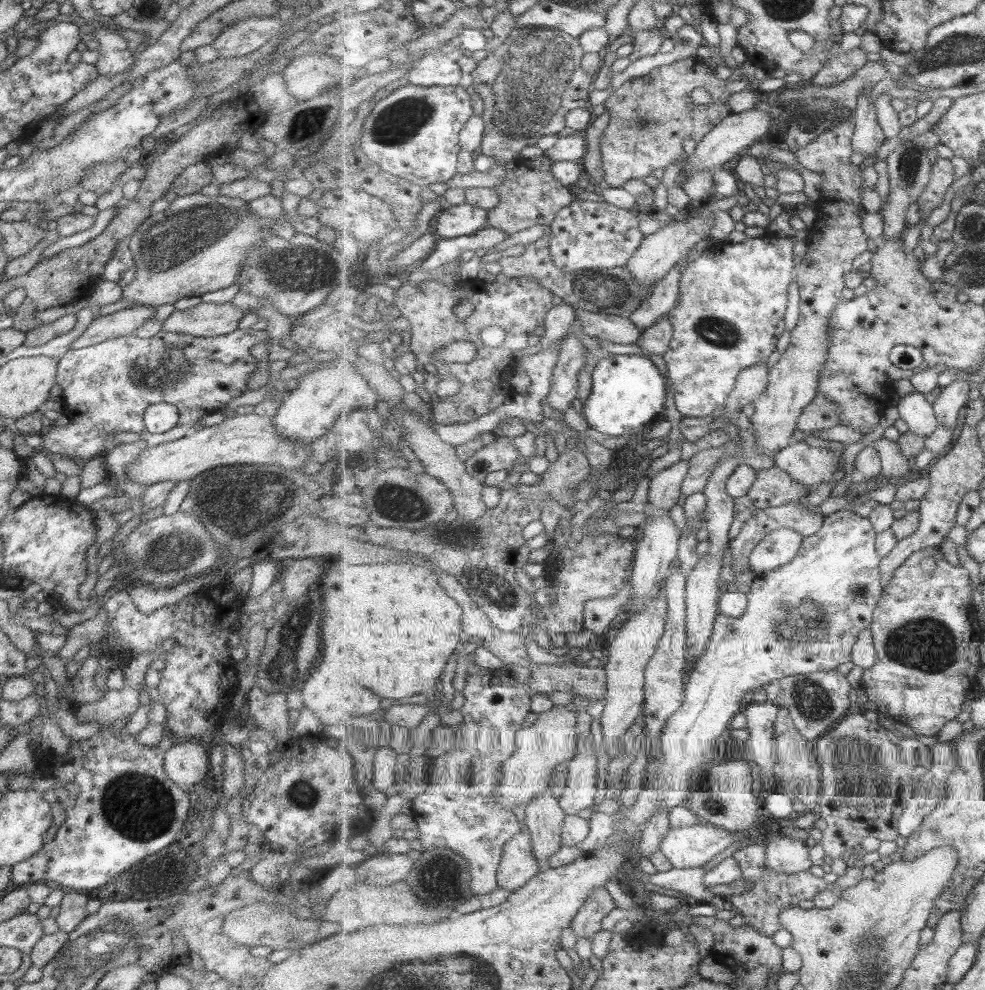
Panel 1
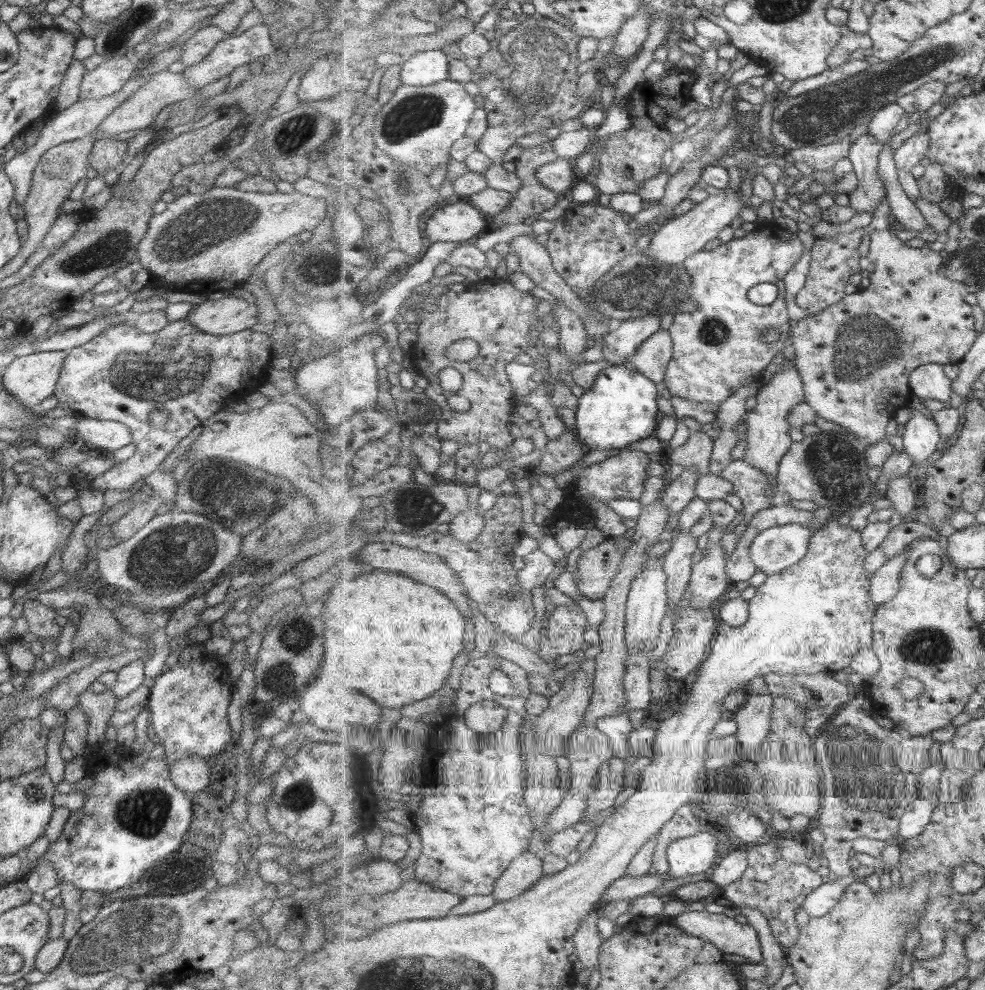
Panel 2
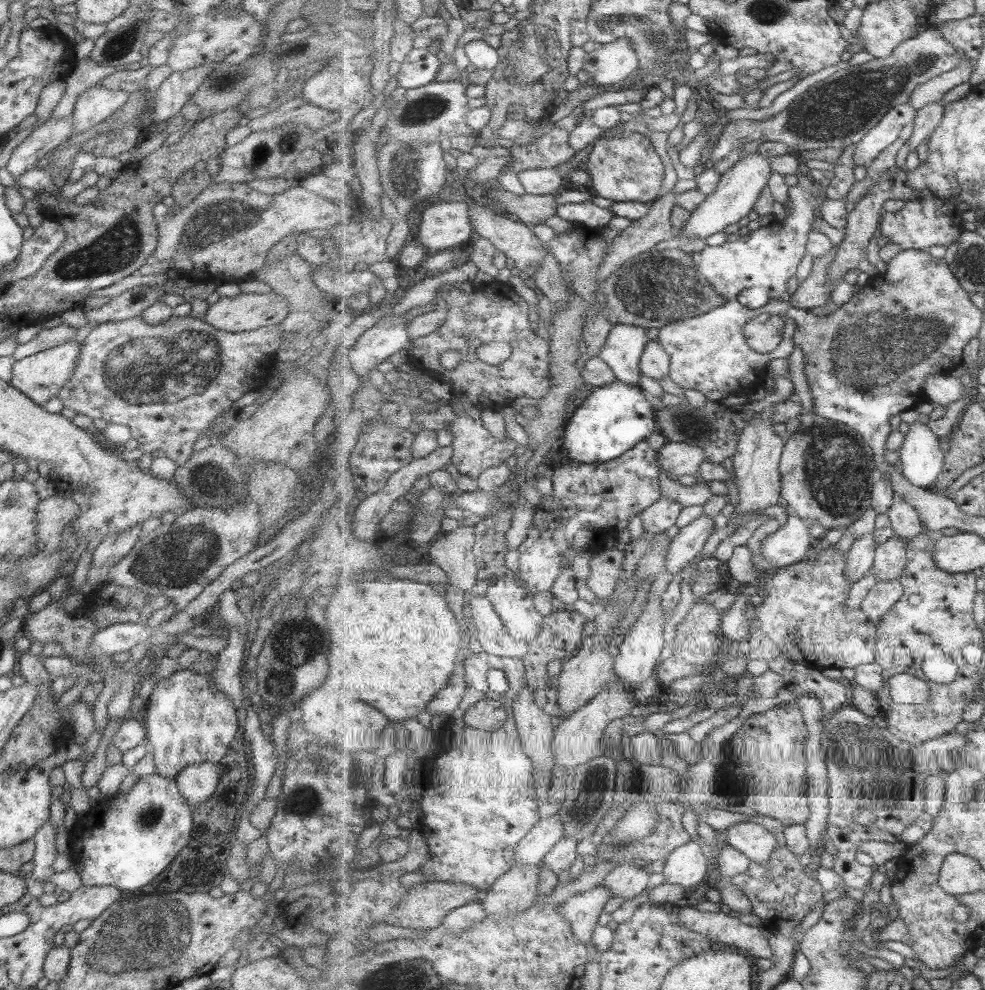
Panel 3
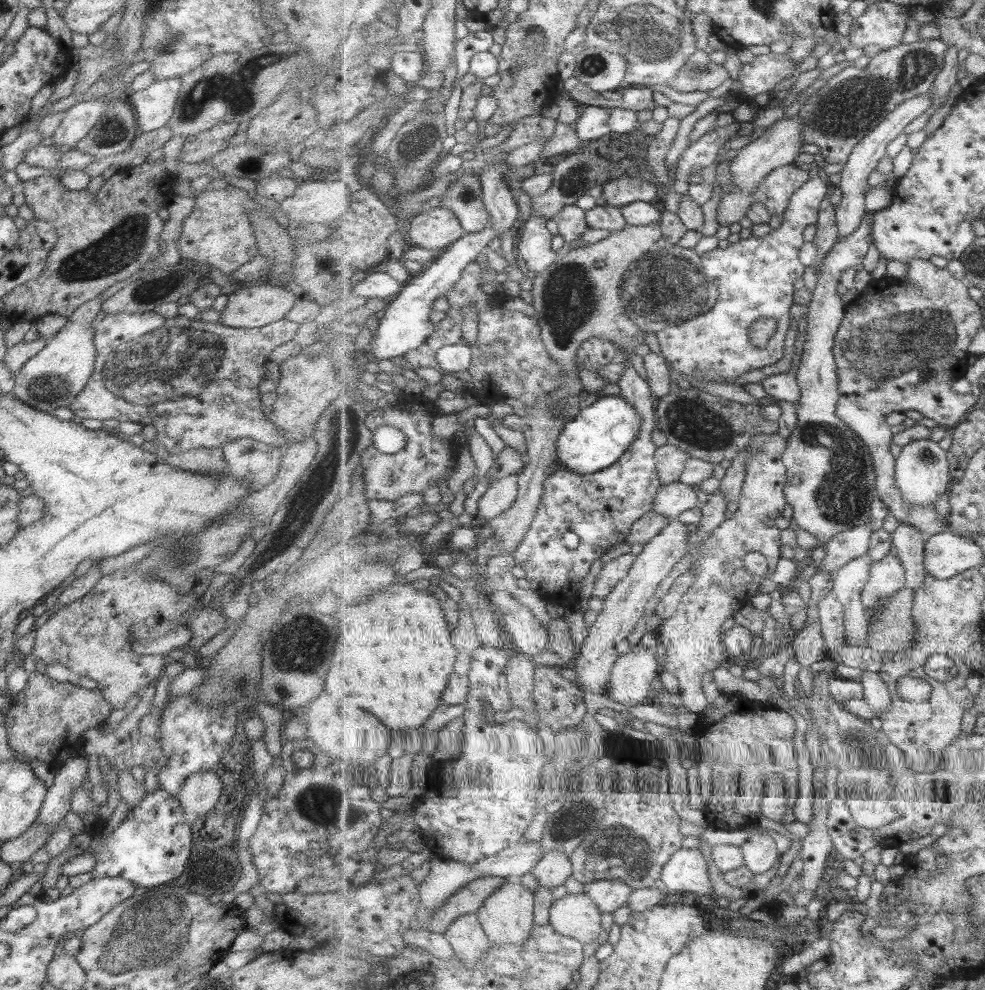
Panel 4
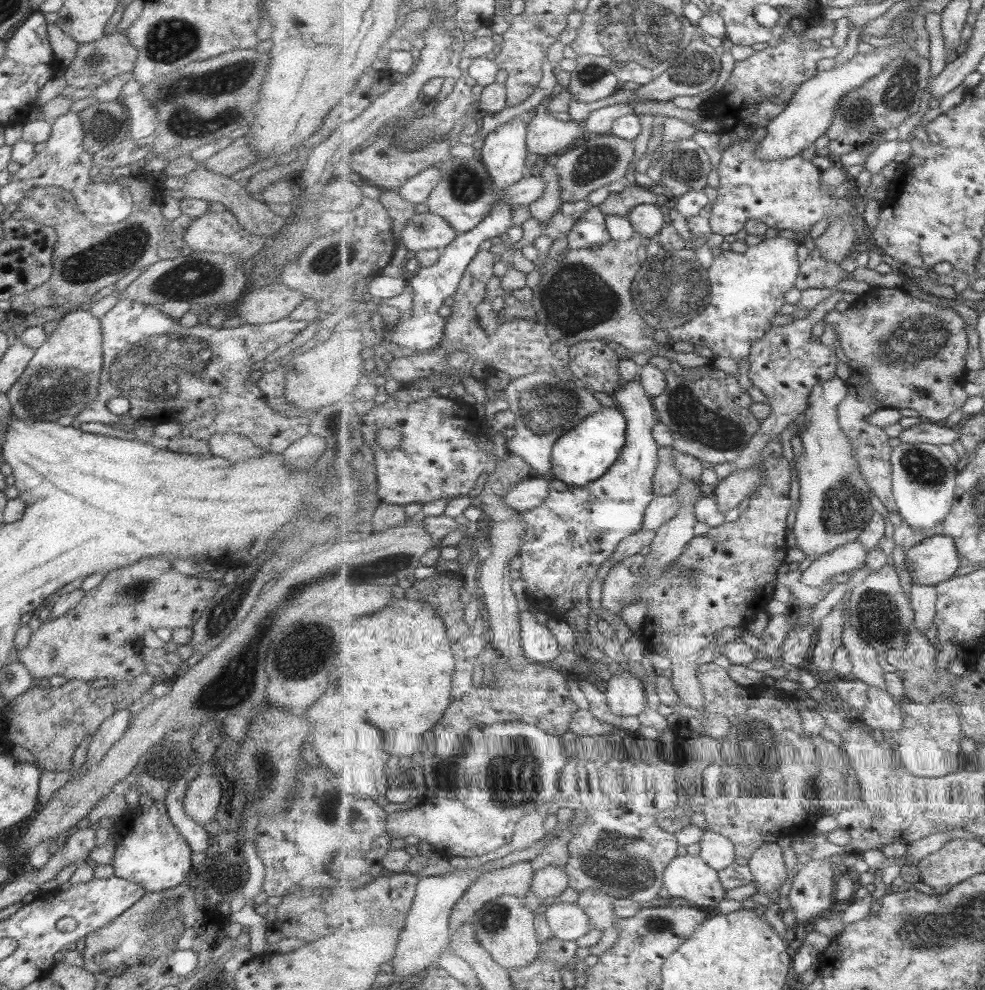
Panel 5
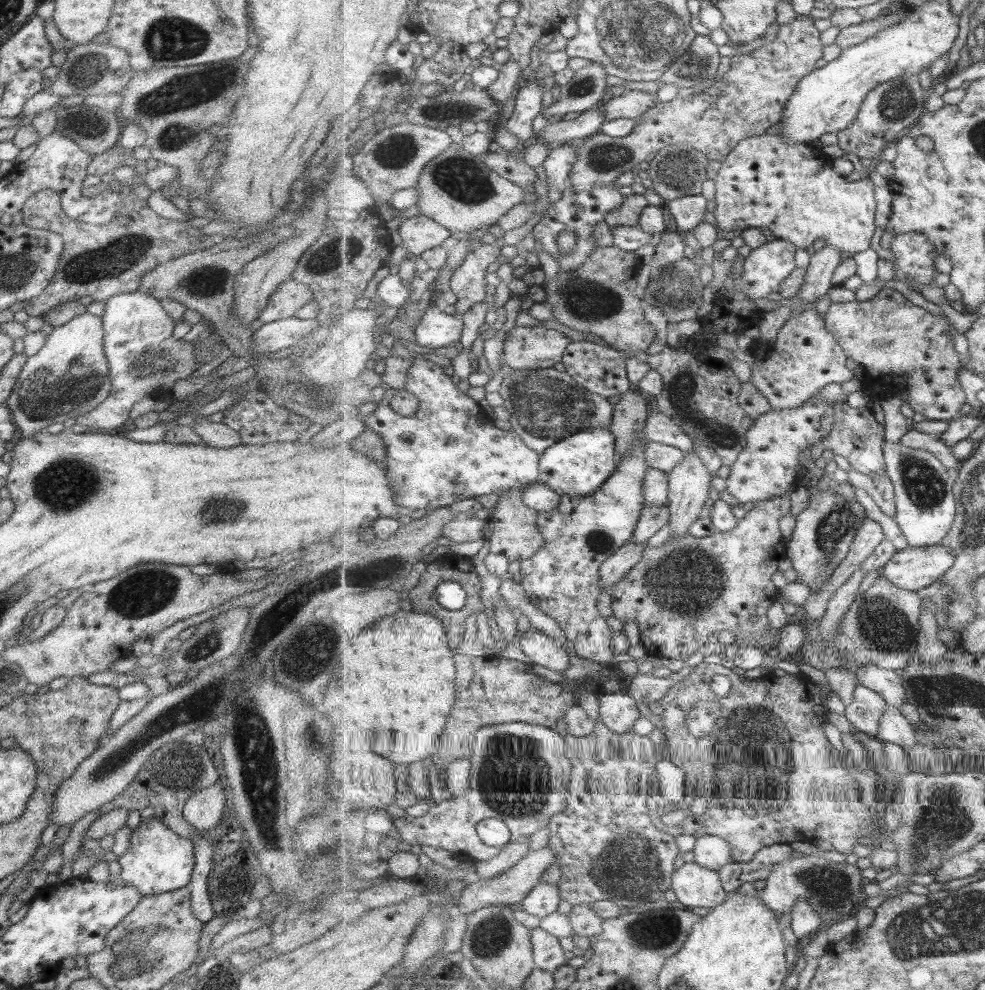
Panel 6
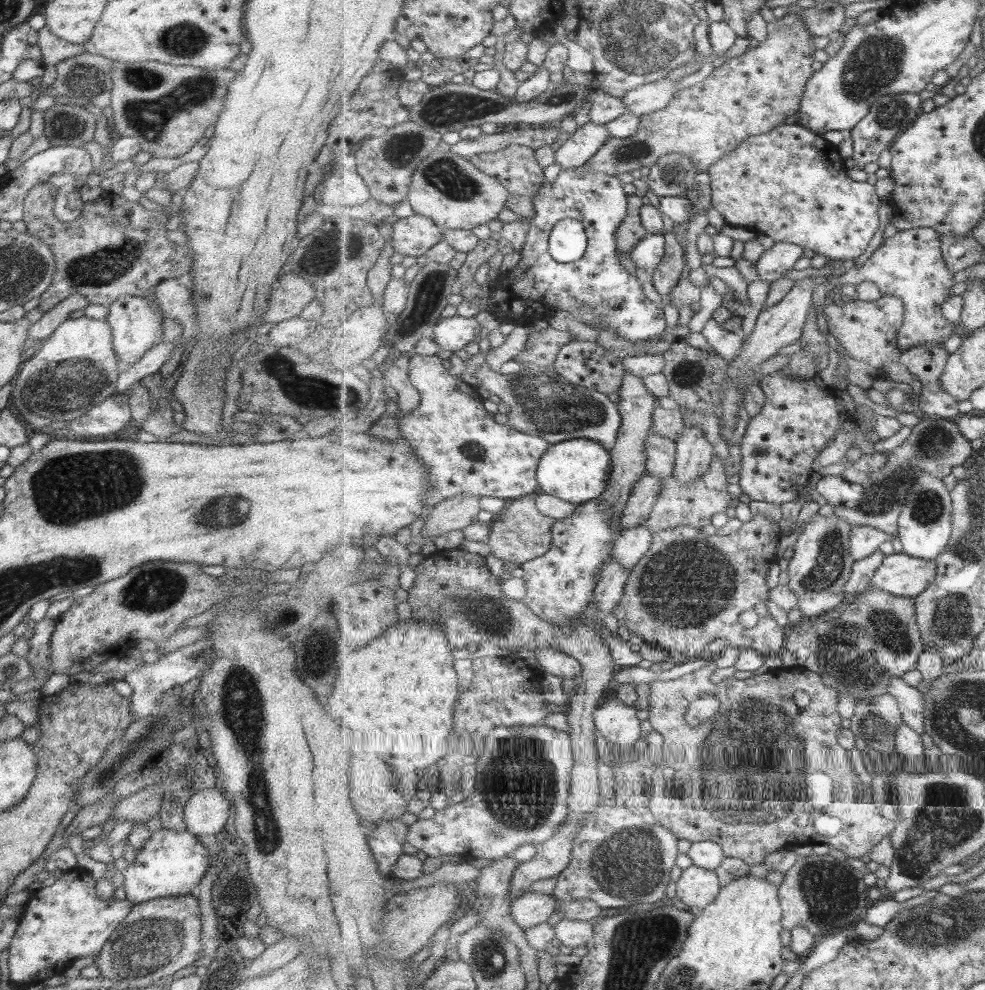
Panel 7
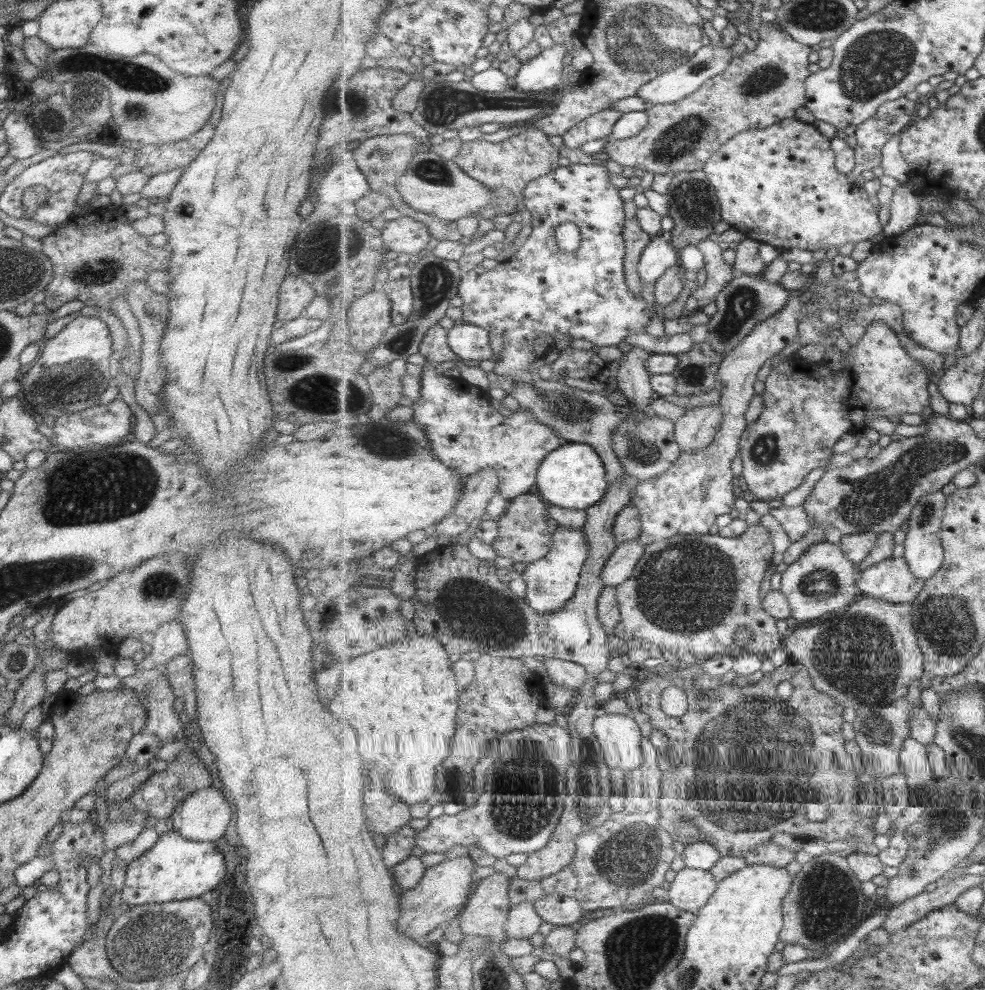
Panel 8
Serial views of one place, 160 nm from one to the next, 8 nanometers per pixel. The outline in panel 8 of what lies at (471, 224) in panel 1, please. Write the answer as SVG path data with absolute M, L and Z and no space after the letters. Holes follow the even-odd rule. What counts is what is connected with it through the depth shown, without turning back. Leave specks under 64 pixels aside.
M405 215L387 222L382 238L385 249L409 256L424 254L425 248L435 240L431 230L423 224L423 219L417 221Z

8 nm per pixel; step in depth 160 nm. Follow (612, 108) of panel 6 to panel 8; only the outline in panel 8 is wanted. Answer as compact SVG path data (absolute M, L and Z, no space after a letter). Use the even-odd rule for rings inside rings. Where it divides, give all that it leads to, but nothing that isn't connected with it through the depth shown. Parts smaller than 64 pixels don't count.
M731 46L722 47L703 47L695 56L689 59L689 62L681 65L675 70L663 73L651 80L647 85L643 85L638 92L638 97L648 103L649 107L658 104L675 104L680 100L686 99L689 95L697 92L707 80L715 75L721 74L729 66L731 59L734 58Z

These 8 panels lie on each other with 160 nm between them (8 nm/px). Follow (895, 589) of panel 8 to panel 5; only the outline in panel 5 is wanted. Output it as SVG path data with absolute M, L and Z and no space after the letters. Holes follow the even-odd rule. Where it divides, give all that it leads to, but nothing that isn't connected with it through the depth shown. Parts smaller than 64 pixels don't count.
M941 534L924 538L919 544L906 549L905 564L911 574L913 584L928 584L934 588L936 584L954 578L955 572L962 566L962 558L955 539Z

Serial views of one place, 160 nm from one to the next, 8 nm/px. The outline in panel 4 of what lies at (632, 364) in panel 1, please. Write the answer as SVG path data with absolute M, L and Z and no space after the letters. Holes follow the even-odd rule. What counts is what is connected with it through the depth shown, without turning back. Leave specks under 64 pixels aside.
M612 395L599 397L565 425L557 443L559 464L580 475L612 467L638 439L642 424L639 411L626 398Z

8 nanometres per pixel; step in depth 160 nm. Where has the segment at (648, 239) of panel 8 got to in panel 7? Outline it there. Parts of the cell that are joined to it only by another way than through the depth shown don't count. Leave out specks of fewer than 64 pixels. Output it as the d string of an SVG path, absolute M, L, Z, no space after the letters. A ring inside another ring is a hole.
M628 196L628 214L615 237L618 241L618 250L621 254L630 255L635 250L641 240L647 238L649 234L643 227L642 207L643 200L639 196Z

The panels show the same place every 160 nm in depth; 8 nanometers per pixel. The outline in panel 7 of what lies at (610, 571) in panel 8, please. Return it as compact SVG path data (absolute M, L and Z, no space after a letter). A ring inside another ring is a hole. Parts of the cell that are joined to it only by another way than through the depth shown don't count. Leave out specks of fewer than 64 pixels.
M647 523L632 529L624 529L616 540L612 560L632 569L652 547L654 532Z

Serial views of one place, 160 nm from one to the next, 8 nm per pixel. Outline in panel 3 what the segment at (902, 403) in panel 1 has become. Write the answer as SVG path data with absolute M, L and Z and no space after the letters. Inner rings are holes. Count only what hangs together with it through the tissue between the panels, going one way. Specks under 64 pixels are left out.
M916 420L909 425L905 442L899 451L907 480L921 490L932 490L946 459L937 434L928 424Z

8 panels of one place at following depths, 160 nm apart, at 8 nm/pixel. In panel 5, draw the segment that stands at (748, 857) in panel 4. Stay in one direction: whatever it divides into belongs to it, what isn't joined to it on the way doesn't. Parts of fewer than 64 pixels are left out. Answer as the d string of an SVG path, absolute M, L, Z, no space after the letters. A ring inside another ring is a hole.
M776 842L763 843L755 851L748 865L752 870L754 880L760 884L759 890L763 893L773 891L777 887L785 892L791 886L794 872L785 868L783 848Z

